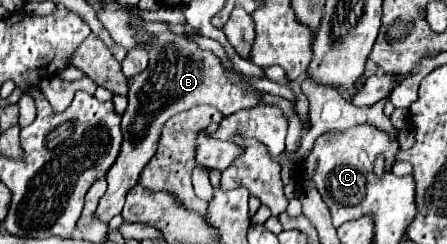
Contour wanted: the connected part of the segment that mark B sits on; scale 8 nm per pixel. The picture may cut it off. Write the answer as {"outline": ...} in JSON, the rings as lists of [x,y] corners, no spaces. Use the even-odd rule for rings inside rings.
{"outline":[[[147,23],[147,31],[151,31],[151,35],[159,35],[159,53],[155,53],[155,69],[147,69],[135,79],[129,79],[129,107],[121,119],[121,151],[107,173],[109,187],[99,199],[95,211],[95,219],[103,223],[109,223],[115,215],[121,213],[125,195],[133,185],[137,185],[139,171],[155,153],[159,131],[169,117],[197,105],[213,105],[221,115],[231,115],[259,103],[257,95],[229,83],[229,79],[223,75],[219,57],[215,57],[211,51],[203,51],[193,41],[171,33],[163,23]]]}

